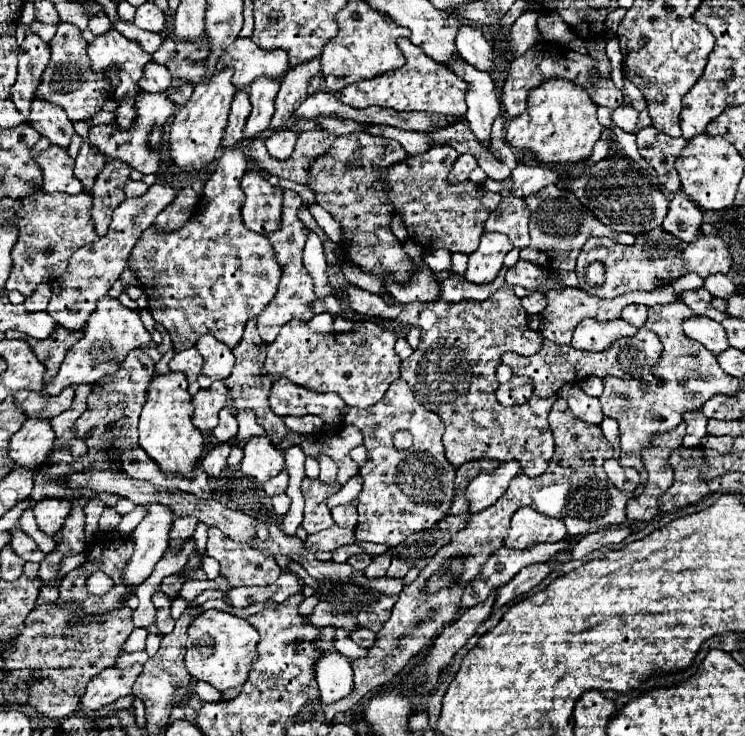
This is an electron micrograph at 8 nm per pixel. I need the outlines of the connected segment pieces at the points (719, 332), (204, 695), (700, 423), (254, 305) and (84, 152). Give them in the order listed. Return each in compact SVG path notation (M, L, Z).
M695 316L695 318L687 320L683 324L683 332L693 340L703 342L703 346L707 346L715 356L729 348L727 334L725 334L723 326L707 316Z
M195 682L195 692L197 692L197 696L201 698L201 700L205 700L205 702L217 702L217 700L221 700L221 692L219 690L215 690L211 684L207 684L207 682Z
M701 410L683 414L683 420L687 424L687 434L683 438L682 445L686 448L699 447L700 441L707 435L707 418L701 414Z
M257 78L251 84L253 110L245 124L247 138L235 150L223 150L217 170L207 180L203 198L197 204L199 212L179 232L161 234L153 226L147 228L131 252L129 266L149 296L149 312L157 324L167 328L177 350L195 346L201 334L213 334L229 348L237 346L245 322L259 316L277 292L281 268L269 240L243 226L243 190L239 190L239 182L247 170L249 144L259 132L269 128L277 92L279 82L273 84L269 78Z
M87 138L81 144L81 150L75 158L75 176L83 182L85 192L91 192L91 184L95 180L95 176L101 172L105 164L103 154L99 154L99 150L91 150L91 142L87 142Z

